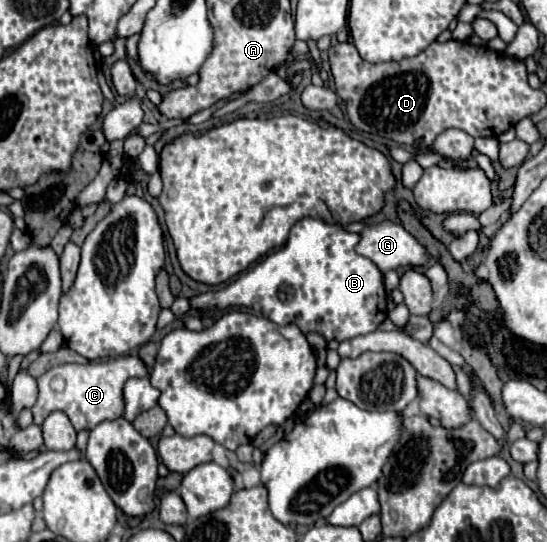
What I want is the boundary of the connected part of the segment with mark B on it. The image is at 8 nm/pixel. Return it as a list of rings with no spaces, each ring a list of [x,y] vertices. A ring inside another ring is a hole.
[[[301,219],[293,225],[283,249],[267,255],[253,269],[237,277],[219,291],[201,293],[189,299],[193,311],[247,307],[261,311],[277,325],[295,325],[303,335],[319,333],[325,341],[353,339],[375,331],[387,317],[387,295],[383,275],[375,263],[355,253],[359,235],[347,233],[341,225],[329,225],[319,219]]]

